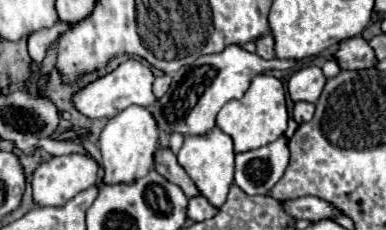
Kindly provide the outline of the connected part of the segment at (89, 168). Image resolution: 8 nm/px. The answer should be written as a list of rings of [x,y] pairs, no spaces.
[[[65,154],[65,156],[53,156],[51,160],[39,164],[39,168],[33,172],[33,202],[39,206],[63,206],[73,196],[83,192],[85,188],[93,186],[97,182],[99,166],[95,158],[89,154]]]

